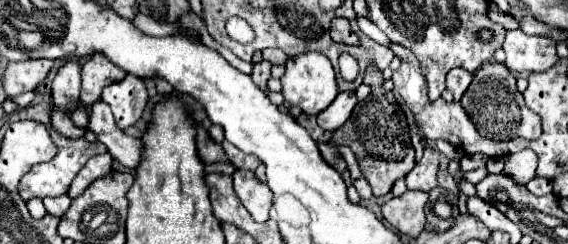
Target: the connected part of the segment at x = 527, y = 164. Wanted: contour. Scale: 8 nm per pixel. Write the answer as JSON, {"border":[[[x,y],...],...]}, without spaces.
{"border":[[[524,150],[505,158],[504,173],[516,182],[528,182],[534,178],[538,156],[532,150]]]}

